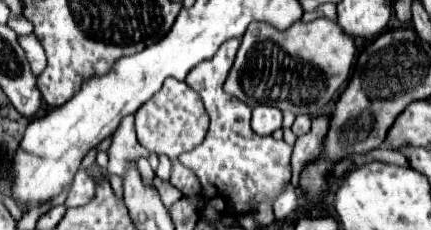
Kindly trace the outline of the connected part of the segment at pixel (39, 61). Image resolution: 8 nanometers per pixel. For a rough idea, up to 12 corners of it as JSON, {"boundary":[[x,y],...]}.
{"boundary":[[21,35],[31,69],[39,75],[45,67],[45,51],[37,35]]}

